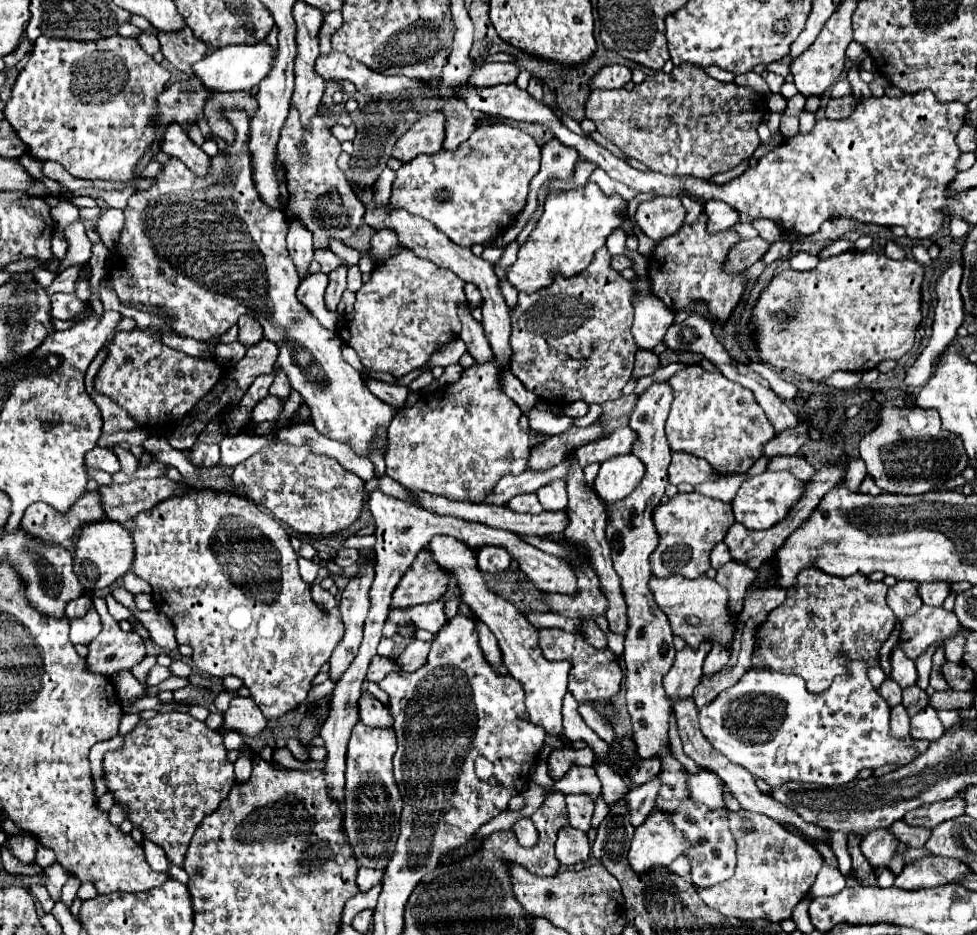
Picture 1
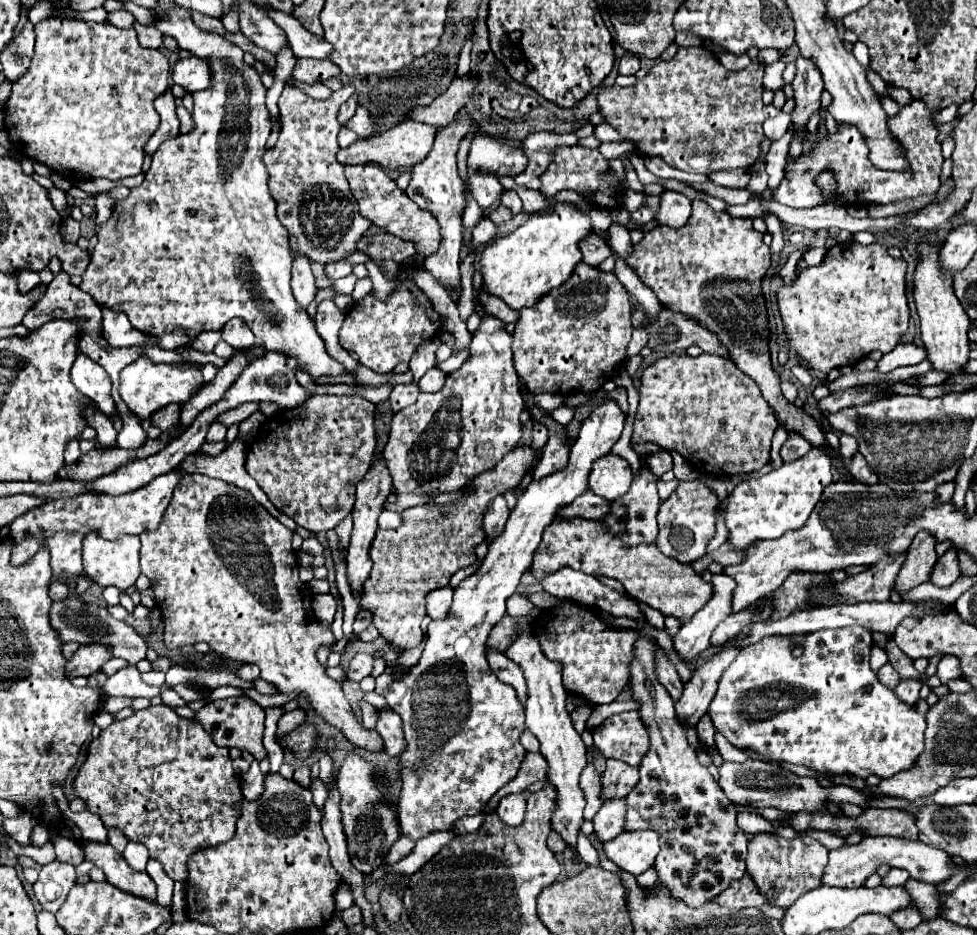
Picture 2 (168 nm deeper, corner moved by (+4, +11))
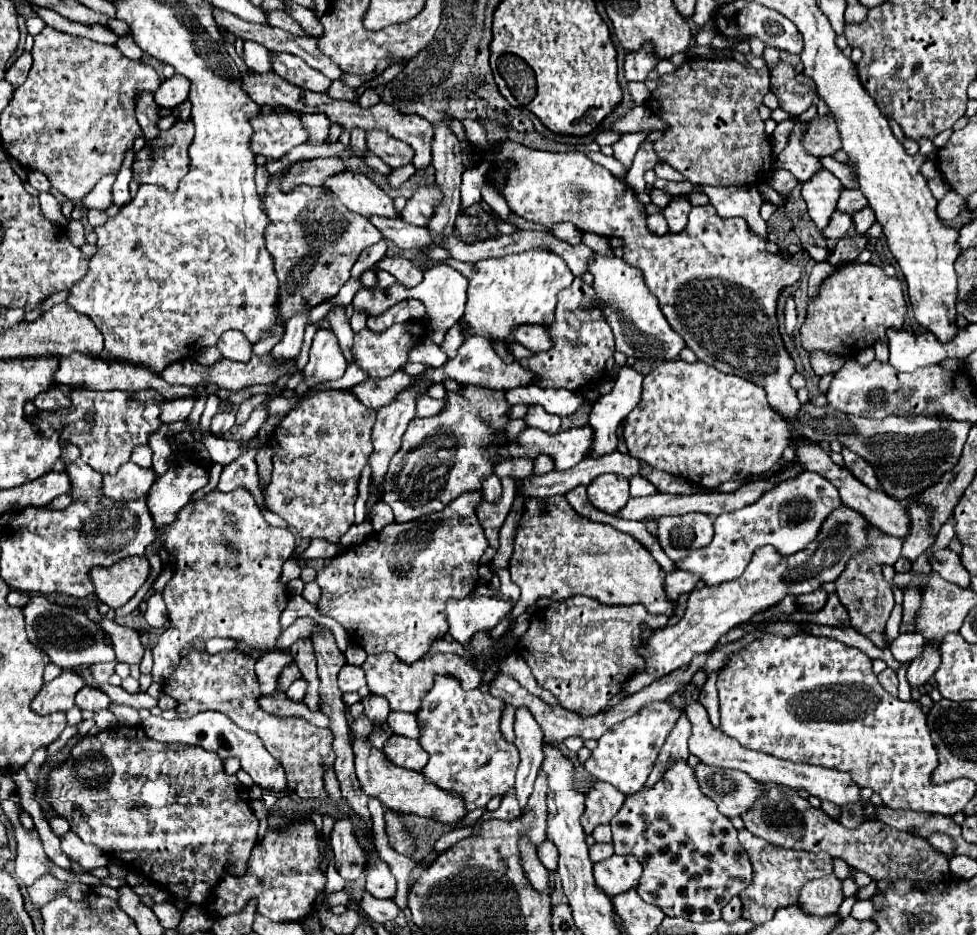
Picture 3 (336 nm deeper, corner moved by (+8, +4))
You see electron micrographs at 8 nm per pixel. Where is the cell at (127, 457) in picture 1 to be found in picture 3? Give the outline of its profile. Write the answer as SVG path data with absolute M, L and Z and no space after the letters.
M51 389L45 391L41 395L37 395L37 399L33 401L37 405L37 409L45 409L45 411L59 411L59 409L69 409L69 395L63 389Z

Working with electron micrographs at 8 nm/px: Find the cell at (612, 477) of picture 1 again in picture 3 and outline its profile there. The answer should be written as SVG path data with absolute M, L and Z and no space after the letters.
M599 475L587 485L587 497L597 509L613 515L629 499L629 481L621 475Z

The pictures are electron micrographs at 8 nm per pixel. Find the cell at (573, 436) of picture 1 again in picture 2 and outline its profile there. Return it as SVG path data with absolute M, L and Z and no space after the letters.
M517 446L505 456L505 460L501 460L501 464L497 464L497 468L471 480L463 488L467 494L459 502L409 508L401 514L399 528L377 530L369 548L373 568L363 582L361 608L371 612L373 626L389 644L407 650L421 642L421 618L427 616L425 596L431 590L447 586L457 570L471 566L477 560L475 548L485 540L483 516L487 504L493 496L515 488L523 480L527 468L531 468L533 460L535 452L531 448Z

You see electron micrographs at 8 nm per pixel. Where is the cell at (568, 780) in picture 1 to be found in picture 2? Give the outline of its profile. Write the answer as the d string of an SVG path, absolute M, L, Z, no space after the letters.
M591 764L581 774L581 788L585 788L585 800L587 800L585 820L591 822L595 818L597 810L601 808L599 804L603 804L603 798L601 798L601 776L595 772L595 768Z

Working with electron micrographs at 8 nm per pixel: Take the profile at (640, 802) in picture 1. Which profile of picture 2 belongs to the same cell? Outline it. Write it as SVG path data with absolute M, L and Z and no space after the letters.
M609 800L609 804L603 804L593 820L595 838L603 844L617 838L623 832L623 816L625 800Z

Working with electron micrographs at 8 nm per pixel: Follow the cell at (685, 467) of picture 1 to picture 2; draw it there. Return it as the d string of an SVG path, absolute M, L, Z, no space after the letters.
M659 450L659 452L645 454L645 456L643 456L643 464L645 464L647 468L651 466L651 472L653 472L655 476L661 476L661 474L665 474L667 470L673 468L673 458L671 458L669 452Z

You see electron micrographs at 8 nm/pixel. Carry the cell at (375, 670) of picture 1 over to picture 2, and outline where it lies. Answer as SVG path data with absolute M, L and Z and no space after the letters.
M355 654L353 660L349 662L349 668L347 668L347 680L353 680L353 682L361 682L365 676L369 676L373 670L373 658L371 654Z

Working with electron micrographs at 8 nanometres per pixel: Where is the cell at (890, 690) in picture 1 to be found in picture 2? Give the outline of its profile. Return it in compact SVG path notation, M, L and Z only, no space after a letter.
M885 664L885 666L877 672L877 676L879 676L879 680L881 680L887 688L891 688L891 690L893 690L893 688L899 684L899 680L901 680L899 674L895 672L895 668L893 668L891 664Z

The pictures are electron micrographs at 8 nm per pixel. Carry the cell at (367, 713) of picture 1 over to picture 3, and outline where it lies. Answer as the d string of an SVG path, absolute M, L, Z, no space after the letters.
M391 735L383 745L383 753L391 763L413 771L421 771L429 759L429 755L421 749L417 739L409 739L403 735Z

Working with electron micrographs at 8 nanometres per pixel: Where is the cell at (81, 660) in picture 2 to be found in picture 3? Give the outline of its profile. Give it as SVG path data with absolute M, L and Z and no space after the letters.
M63 671L57 679L43 685L39 695L33 699L33 711L47 715L53 711L69 711L75 705L75 693L85 687L85 681L79 673Z

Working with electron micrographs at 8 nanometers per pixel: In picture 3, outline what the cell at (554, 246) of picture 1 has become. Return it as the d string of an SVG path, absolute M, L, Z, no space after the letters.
M529 249L499 259L481 259L477 263L461 263L451 259L451 265L469 279L467 307L463 323L469 325L469 335L511 339L511 327L521 323L547 325L555 319L557 293L569 287L575 279L567 263L549 249Z

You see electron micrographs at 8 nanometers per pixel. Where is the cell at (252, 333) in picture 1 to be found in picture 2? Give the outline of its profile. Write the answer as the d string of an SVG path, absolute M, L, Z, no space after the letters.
M231 318L223 326L221 334L223 334L223 340L227 344L231 344L237 352L243 352L243 350L249 350L255 346L255 336L241 318Z

